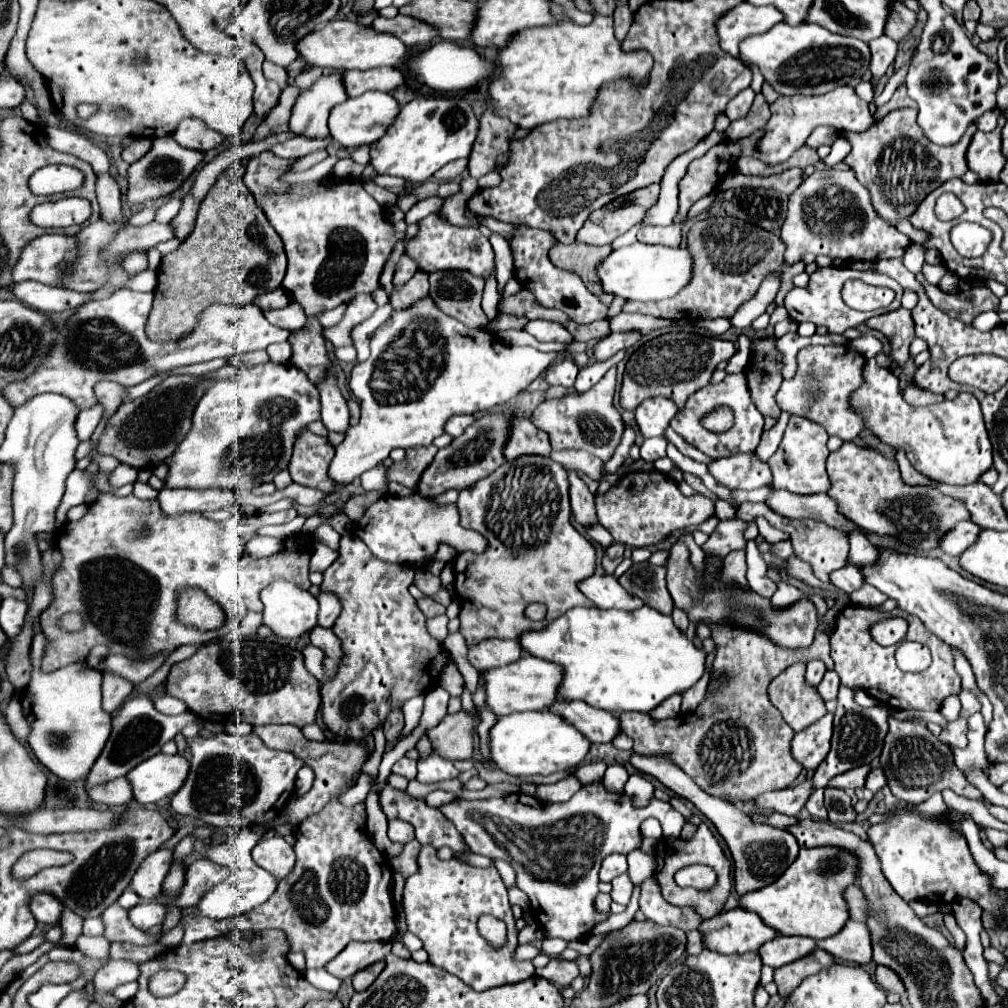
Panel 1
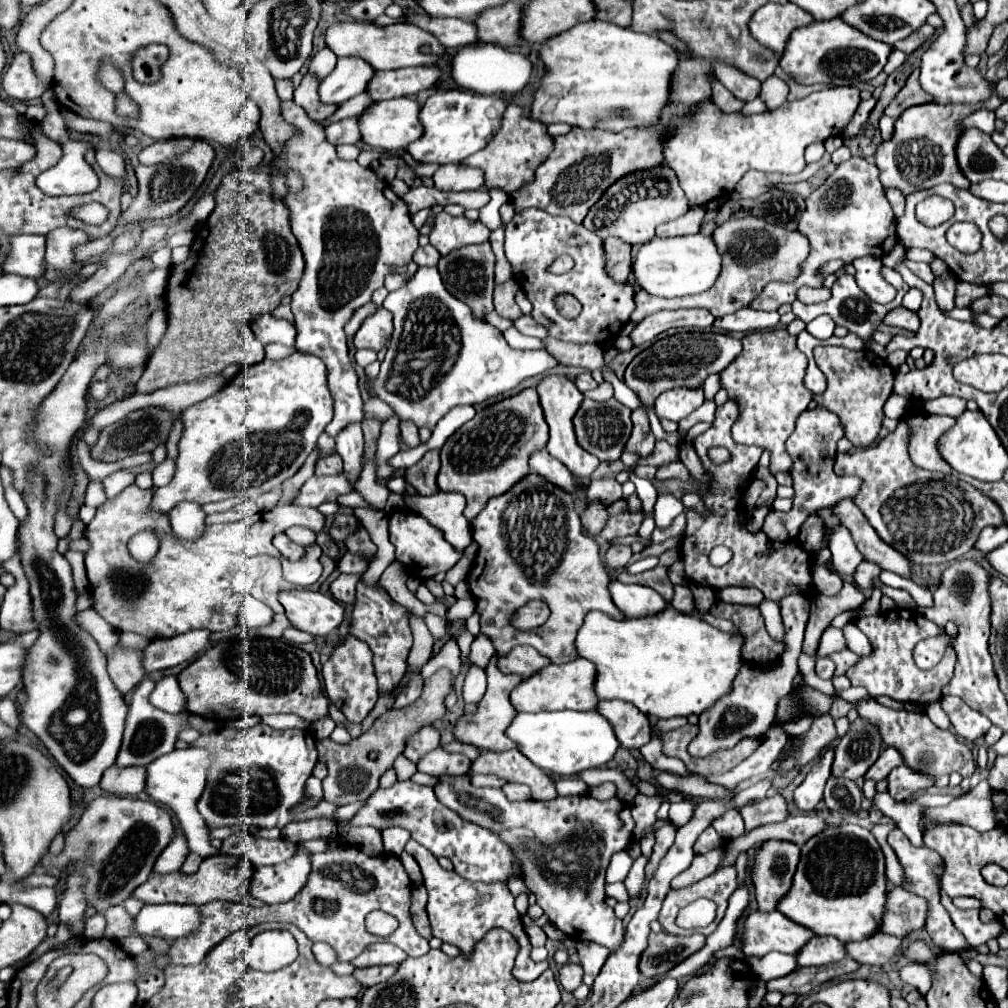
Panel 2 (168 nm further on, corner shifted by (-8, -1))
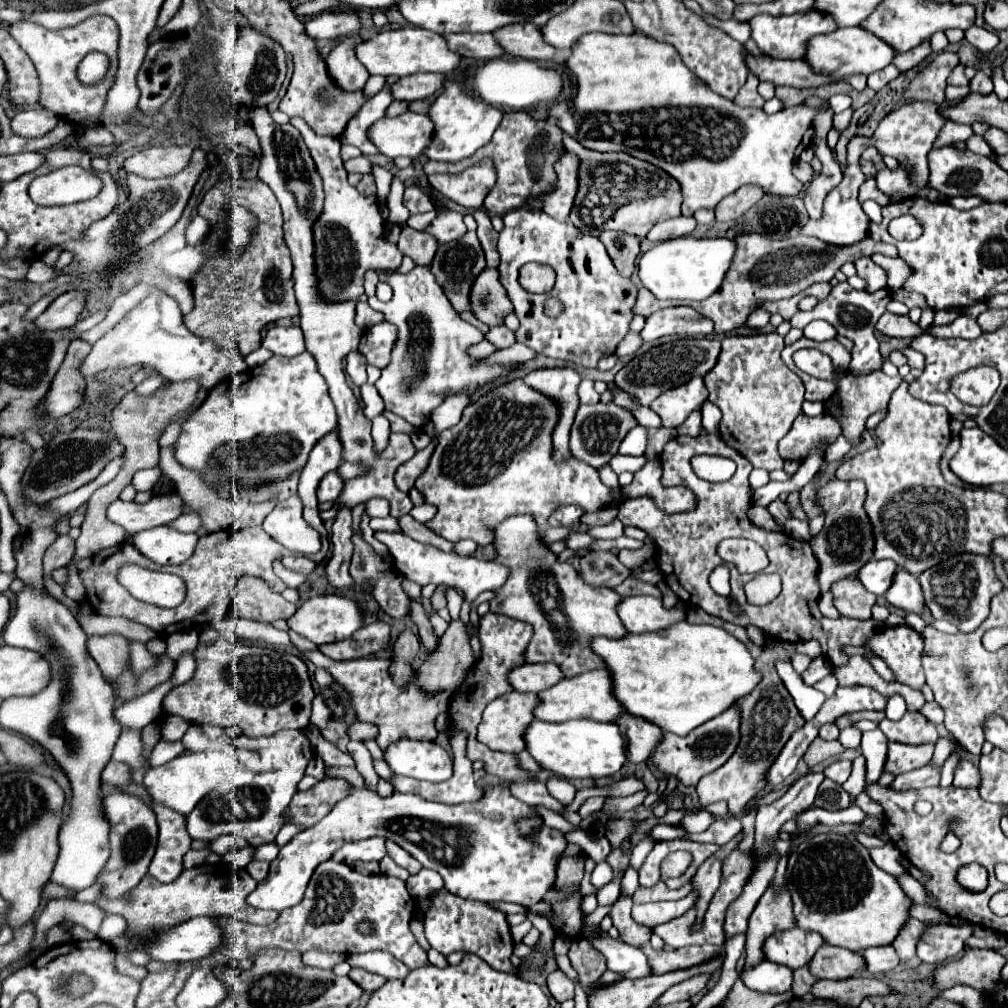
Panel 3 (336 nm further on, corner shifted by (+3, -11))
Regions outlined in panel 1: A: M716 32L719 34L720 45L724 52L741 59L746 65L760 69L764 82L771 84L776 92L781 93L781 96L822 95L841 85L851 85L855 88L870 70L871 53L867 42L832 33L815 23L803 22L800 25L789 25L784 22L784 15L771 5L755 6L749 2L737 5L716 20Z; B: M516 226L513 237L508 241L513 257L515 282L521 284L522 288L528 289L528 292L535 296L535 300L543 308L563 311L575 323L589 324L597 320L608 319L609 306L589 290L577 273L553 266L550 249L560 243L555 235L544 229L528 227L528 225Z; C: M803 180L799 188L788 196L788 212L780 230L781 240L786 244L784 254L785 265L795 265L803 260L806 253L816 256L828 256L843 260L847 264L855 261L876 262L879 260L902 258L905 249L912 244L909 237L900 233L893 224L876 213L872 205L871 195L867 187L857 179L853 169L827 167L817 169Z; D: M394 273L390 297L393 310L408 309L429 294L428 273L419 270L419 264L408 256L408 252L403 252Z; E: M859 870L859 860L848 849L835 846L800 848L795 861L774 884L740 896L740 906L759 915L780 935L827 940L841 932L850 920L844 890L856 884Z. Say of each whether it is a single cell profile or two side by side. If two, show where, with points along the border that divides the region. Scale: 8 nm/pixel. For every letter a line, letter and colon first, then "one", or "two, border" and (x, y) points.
A: two, border (783, 22), (773, 25), (765, 32), (748, 36), (739, 45), (739, 56), (741, 58)
B: one
C: one
D: two, border (418, 269), (403, 284), (394, 286)
E: one

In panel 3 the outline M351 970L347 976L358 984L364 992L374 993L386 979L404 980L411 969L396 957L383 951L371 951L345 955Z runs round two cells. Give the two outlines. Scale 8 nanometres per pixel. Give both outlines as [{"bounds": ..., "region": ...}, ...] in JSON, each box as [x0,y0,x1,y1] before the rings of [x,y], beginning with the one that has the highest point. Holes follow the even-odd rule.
[{"bounds":[345,951,411,980],"region":[[[371,951],[347,954],[345,961],[350,964],[350,967],[363,968],[367,972],[384,976],[386,979],[404,980],[411,972],[406,964],[397,960],[389,952]]]},{"bounds":[347,967,386,993],"region":[[[351,967],[351,970],[348,972],[347,976],[352,979],[354,983],[358,984],[360,988],[363,988],[364,992],[367,993],[374,993],[386,982],[386,978],[384,978],[384,976],[372,974],[372,972],[367,972],[367,970],[364,970],[363,968]]]}]

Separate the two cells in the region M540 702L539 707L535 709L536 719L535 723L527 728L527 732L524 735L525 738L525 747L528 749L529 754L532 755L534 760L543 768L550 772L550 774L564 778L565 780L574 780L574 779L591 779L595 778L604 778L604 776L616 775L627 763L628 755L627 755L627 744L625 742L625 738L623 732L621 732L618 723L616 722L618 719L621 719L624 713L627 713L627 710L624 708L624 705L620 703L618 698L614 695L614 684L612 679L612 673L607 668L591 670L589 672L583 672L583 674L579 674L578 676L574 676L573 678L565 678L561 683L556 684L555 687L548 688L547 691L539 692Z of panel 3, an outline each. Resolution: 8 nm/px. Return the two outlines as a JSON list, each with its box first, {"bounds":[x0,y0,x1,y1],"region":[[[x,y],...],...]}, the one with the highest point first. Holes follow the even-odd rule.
[{"bounds":[535,668,627,723],"region":[[[607,668],[583,672],[573,678],[565,678],[555,687],[539,692],[539,707],[535,709],[536,719],[543,722],[566,722],[574,719],[587,719],[608,723],[621,719],[627,710],[614,695],[612,673]]]},{"bounds":[524,719,627,780],"region":[[[587,719],[535,723],[524,735],[525,747],[534,760],[550,774],[565,780],[604,778],[616,775],[627,763],[627,744],[617,722],[601,723]]]}]

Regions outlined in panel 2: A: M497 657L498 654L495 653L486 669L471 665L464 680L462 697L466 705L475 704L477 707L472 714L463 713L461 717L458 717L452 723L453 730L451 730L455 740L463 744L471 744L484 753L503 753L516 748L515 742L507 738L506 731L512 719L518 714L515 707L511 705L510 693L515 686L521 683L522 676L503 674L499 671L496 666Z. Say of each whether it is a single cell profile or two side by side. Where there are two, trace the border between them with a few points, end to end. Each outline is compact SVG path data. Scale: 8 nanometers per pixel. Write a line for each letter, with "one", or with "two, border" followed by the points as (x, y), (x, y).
A: two, border (484, 669), (485, 683), (487, 685), (477, 705)

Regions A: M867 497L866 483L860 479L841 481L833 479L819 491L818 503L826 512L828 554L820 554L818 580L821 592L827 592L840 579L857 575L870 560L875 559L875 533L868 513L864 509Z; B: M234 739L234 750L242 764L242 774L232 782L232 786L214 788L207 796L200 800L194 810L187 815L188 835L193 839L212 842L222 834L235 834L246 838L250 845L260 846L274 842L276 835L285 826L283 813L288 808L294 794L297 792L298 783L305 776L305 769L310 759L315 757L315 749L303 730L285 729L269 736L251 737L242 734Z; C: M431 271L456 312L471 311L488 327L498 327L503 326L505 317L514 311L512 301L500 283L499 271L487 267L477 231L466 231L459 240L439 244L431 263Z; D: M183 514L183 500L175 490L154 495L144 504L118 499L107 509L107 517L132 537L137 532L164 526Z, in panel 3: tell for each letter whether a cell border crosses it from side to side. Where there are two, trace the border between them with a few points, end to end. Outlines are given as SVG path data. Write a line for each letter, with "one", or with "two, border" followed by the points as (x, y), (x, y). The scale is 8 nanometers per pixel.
A: one
B: one
C: two, border (487, 267), (472, 281), (469, 288), (468, 306), (470, 310)
D: one

